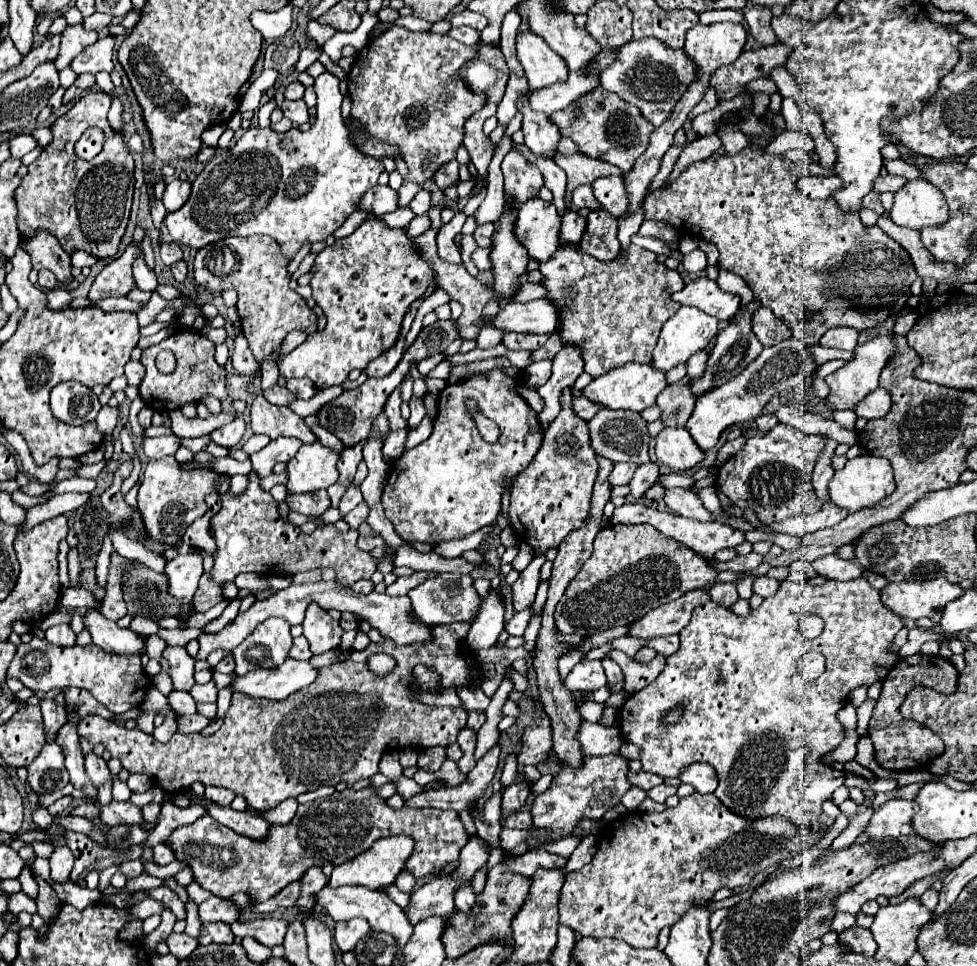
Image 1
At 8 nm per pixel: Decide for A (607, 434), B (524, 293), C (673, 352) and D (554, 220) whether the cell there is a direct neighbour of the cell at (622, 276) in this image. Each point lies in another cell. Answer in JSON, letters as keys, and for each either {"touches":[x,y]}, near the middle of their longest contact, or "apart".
{"A":"apart","B":{"touches":[545,290]},"C":{"touches":[660,333]},"D":{"touches":[551,254]}}

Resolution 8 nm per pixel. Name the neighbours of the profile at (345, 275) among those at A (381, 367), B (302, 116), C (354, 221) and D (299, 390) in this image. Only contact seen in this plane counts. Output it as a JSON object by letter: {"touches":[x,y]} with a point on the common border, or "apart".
{"A":{"touches":[382,353]},"B":"apart","C":{"touches":[354,229]},"D":{"touches":[306,378]}}

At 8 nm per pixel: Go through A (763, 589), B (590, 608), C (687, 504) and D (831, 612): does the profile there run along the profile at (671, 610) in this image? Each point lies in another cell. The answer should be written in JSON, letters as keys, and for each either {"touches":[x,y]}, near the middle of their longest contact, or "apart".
{"A":"apart","B":{"touches":[664,604]},"C":"apart","D":{"touches":[691,615]}}

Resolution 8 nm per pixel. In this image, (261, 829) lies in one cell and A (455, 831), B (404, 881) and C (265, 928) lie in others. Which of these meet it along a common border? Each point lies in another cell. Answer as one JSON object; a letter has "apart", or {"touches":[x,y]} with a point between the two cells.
{"A":{"touches":[237,832]},"B":"apart","C":"apart"}

